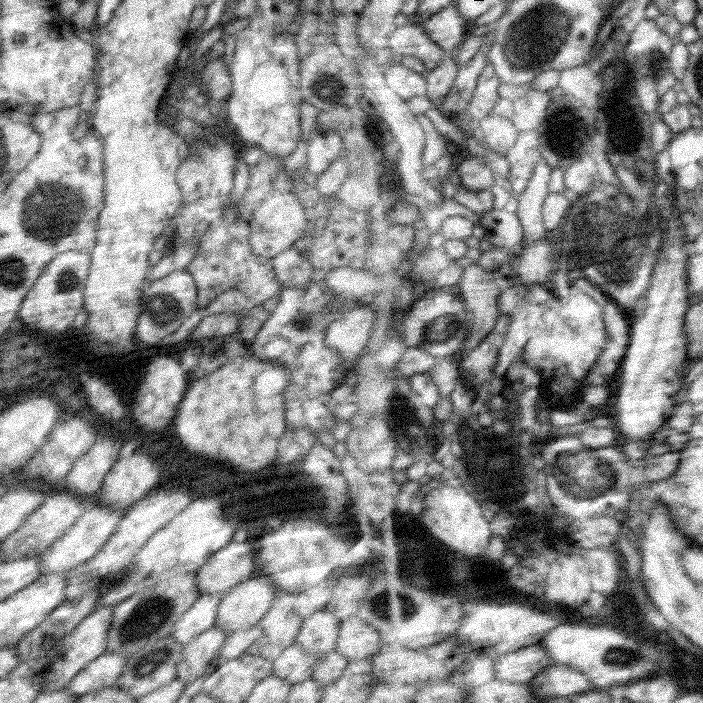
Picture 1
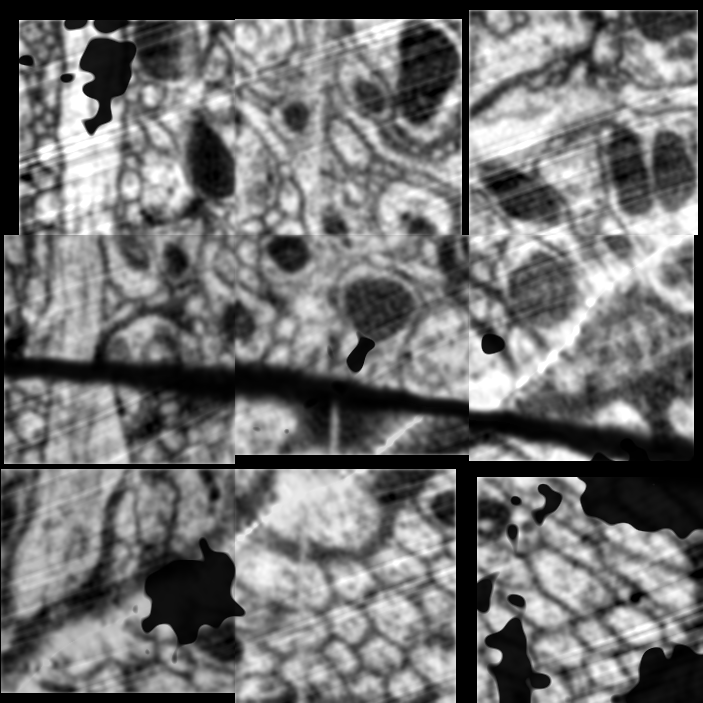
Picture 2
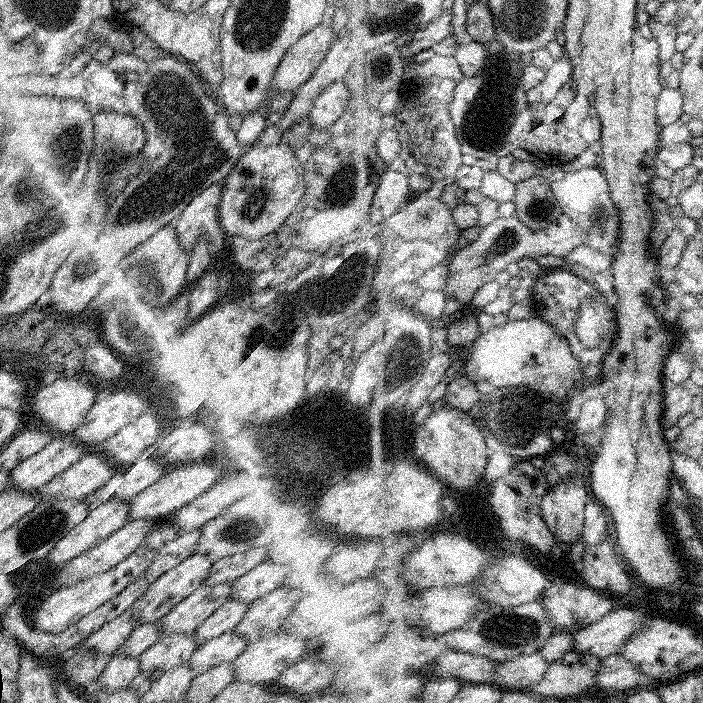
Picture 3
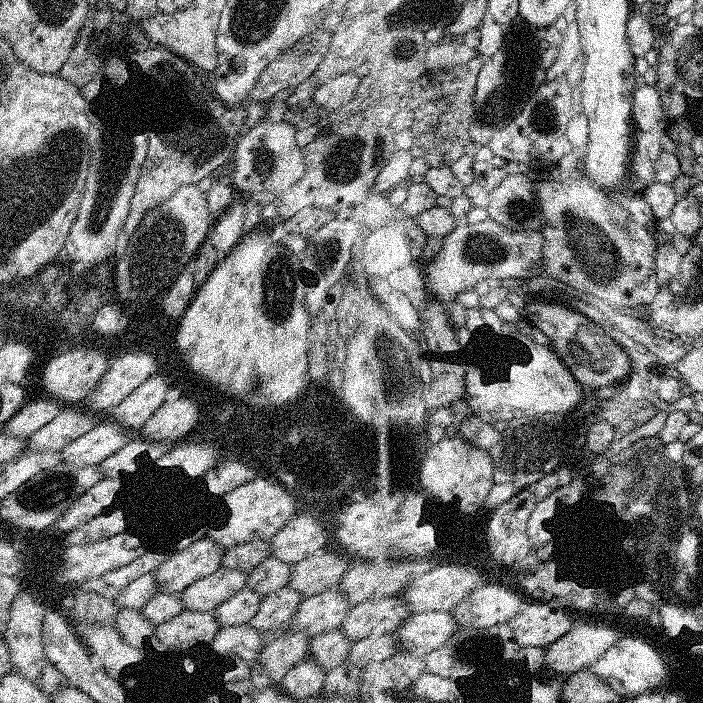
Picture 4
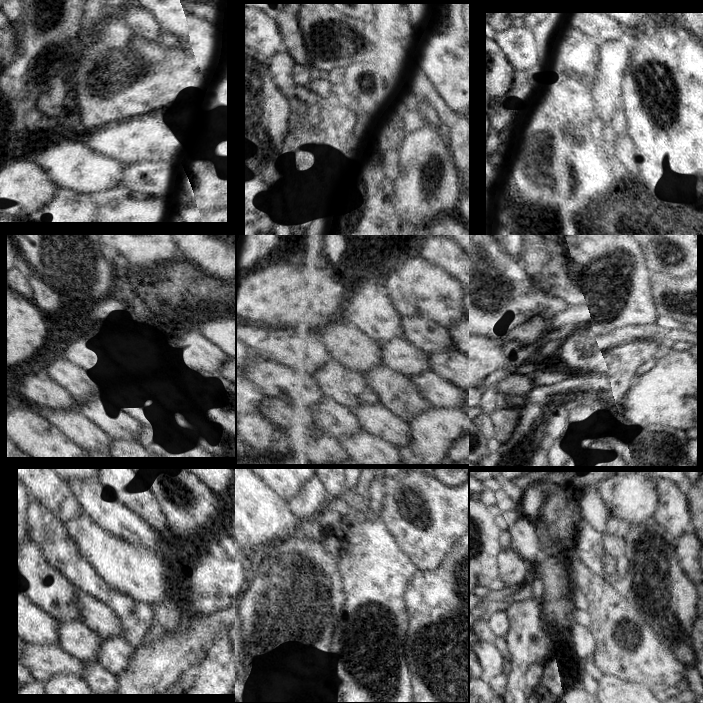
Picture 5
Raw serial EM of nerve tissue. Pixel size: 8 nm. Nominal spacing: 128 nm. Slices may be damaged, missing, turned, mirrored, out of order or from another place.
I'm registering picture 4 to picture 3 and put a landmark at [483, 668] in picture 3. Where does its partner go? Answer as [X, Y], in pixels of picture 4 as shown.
[441, 692]

